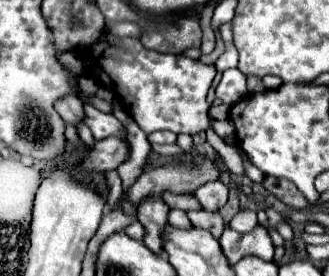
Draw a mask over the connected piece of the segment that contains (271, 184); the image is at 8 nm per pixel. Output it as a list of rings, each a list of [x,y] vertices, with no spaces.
[[[264,175],[262,187],[276,195],[280,201],[284,201],[286,205],[294,207],[294,209],[308,209],[308,201],[304,199],[304,195],[300,195],[300,191],[296,189],[296,185],[288,179],[276,179],[272,175]]]

